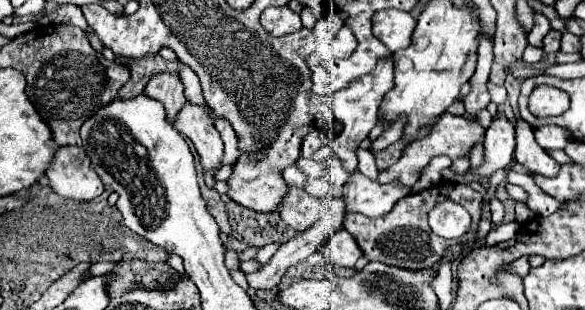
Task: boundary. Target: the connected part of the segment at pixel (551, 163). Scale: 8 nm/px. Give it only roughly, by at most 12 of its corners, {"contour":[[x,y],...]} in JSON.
{"contour":[[515,117],[515,159],[543,177],[557,177],[561,165],[535,141],[533,129]]}

